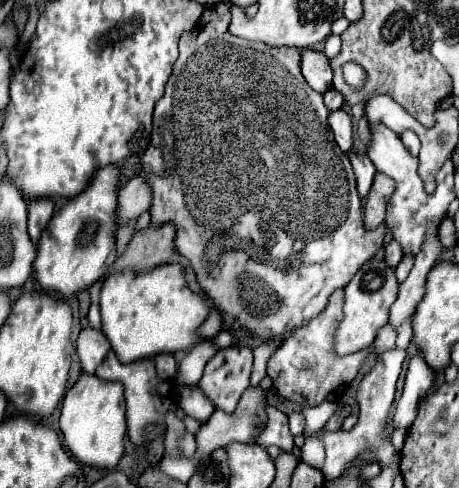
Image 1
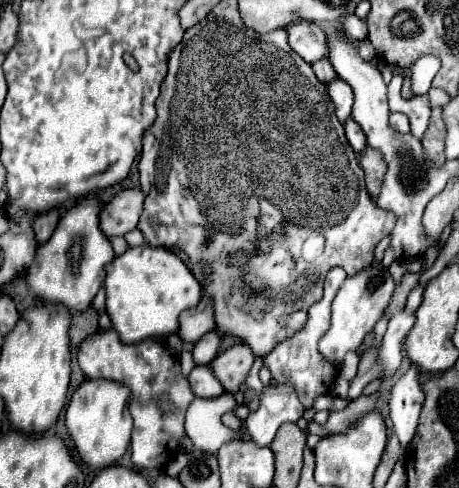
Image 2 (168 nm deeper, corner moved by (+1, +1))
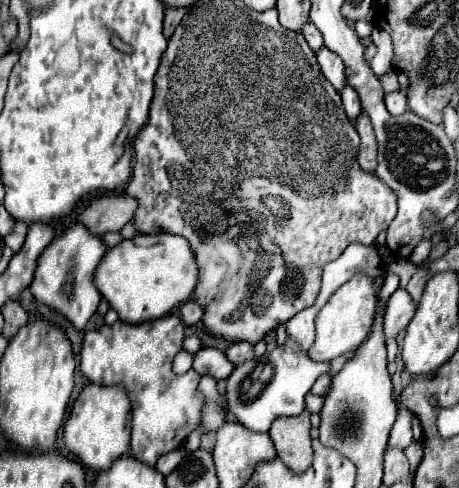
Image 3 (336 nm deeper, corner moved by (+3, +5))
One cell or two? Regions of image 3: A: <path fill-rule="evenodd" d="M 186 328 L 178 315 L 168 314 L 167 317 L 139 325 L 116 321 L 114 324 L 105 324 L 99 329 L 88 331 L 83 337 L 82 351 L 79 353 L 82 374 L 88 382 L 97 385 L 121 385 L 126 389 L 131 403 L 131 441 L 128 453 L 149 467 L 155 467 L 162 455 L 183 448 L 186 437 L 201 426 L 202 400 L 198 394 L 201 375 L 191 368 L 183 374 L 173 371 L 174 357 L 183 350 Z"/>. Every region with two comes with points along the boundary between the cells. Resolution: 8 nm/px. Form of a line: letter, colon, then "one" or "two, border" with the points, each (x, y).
A: one

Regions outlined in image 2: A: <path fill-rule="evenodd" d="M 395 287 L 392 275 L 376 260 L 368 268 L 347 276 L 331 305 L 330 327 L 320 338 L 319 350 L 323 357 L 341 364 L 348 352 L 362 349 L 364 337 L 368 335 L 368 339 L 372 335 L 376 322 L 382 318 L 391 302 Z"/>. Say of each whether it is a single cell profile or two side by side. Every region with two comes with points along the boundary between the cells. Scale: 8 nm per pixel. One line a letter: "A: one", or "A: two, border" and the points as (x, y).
A: one

